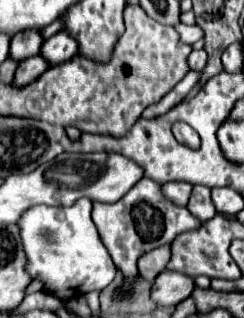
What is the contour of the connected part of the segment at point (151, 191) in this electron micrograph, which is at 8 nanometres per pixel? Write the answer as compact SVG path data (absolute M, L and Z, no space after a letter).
M143 177L117 203L93 203L93 219L99 229L103 245L107 247L115 265L129 279L137 275L137 259L143 253L147 253L155 247L167 245L179 233L195 231L201 225L201 221L197 217L193 217L185 207L177 207L175 203L167 201L159 191L159 183L149 181L147 177Z

